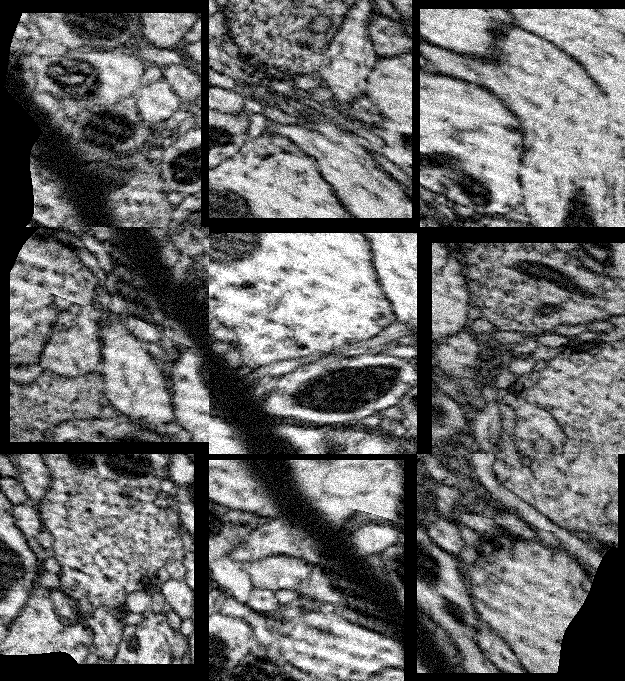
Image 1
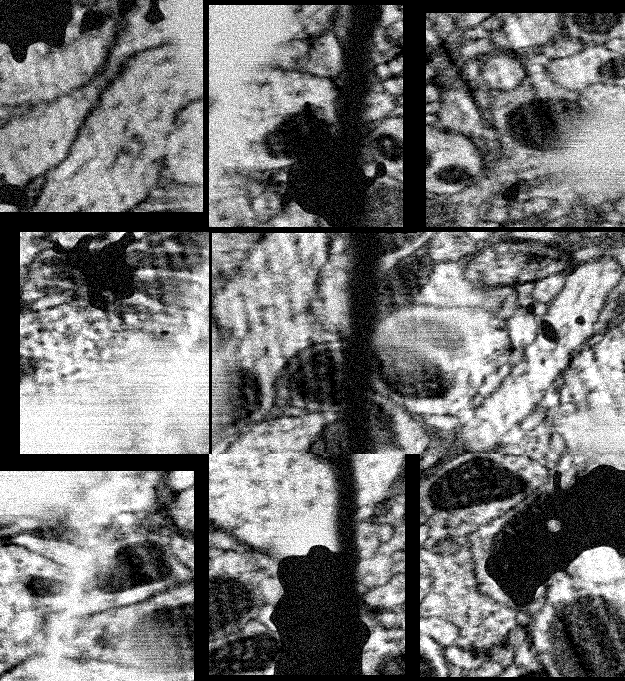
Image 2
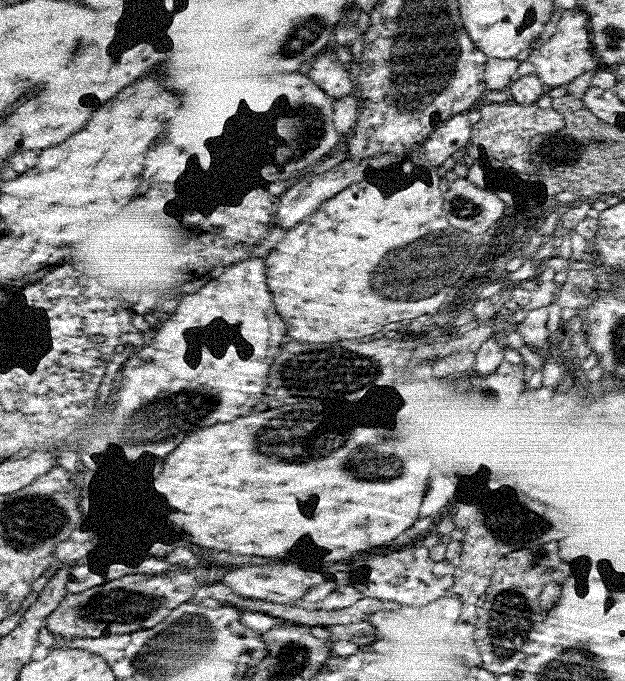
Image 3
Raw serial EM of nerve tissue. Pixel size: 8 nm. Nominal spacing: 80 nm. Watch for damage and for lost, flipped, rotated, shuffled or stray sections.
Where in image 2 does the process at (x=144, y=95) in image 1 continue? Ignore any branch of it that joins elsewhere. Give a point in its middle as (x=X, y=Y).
(x=501, y=74)

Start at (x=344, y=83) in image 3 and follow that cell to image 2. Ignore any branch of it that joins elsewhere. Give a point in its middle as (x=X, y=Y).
(x=327, y=60)

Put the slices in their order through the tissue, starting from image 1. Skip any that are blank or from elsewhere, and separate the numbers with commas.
1, 2, 3

